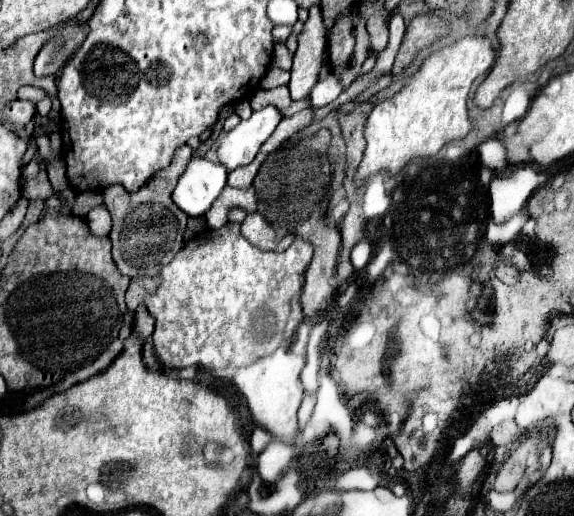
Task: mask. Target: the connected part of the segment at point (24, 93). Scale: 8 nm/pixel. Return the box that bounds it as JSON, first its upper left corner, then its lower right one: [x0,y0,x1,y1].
[19,87,47,103]

